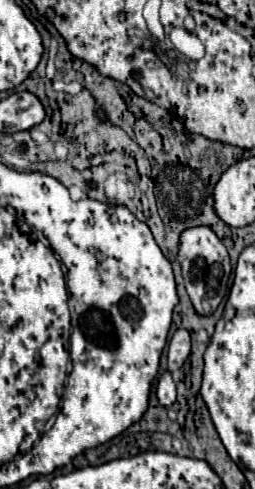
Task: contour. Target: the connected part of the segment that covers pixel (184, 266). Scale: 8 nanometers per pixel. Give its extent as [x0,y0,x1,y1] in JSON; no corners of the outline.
[179,228,231,314]

